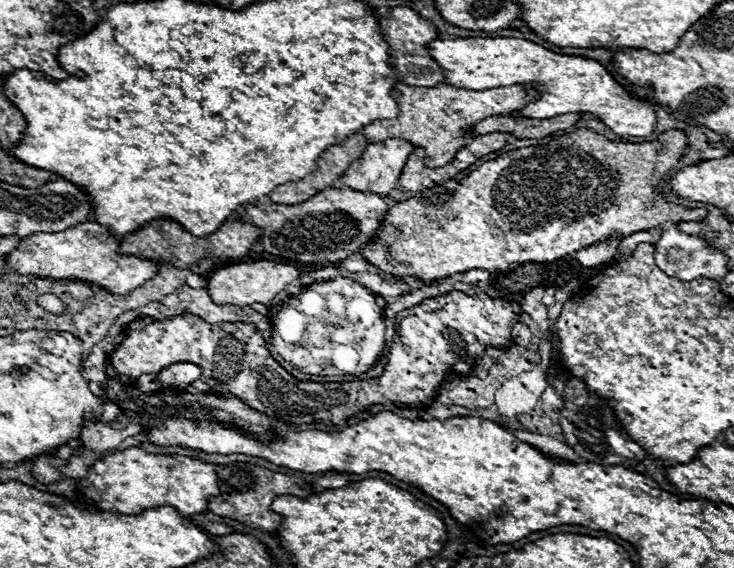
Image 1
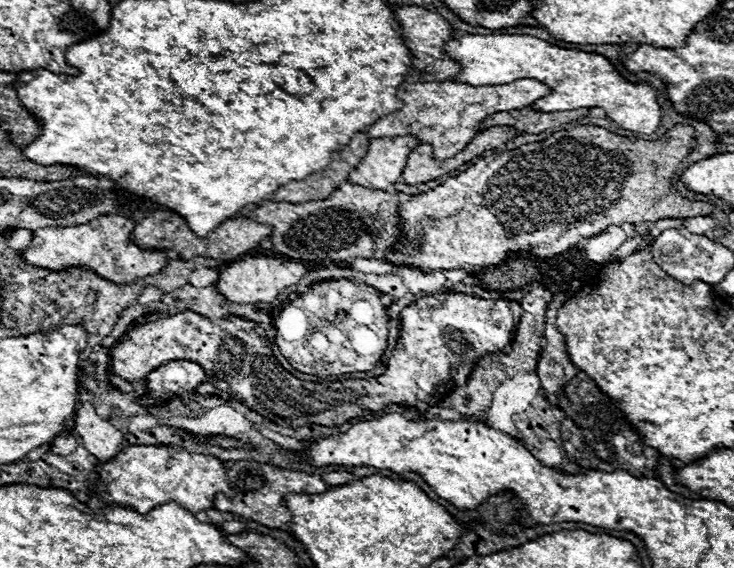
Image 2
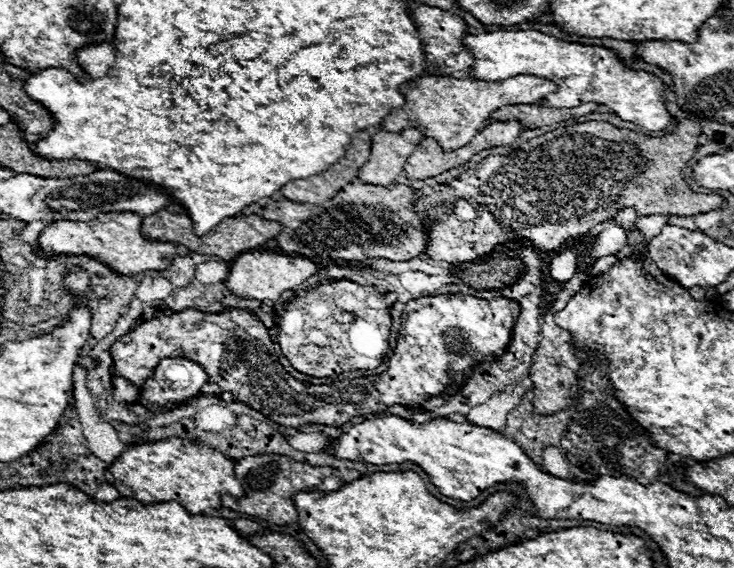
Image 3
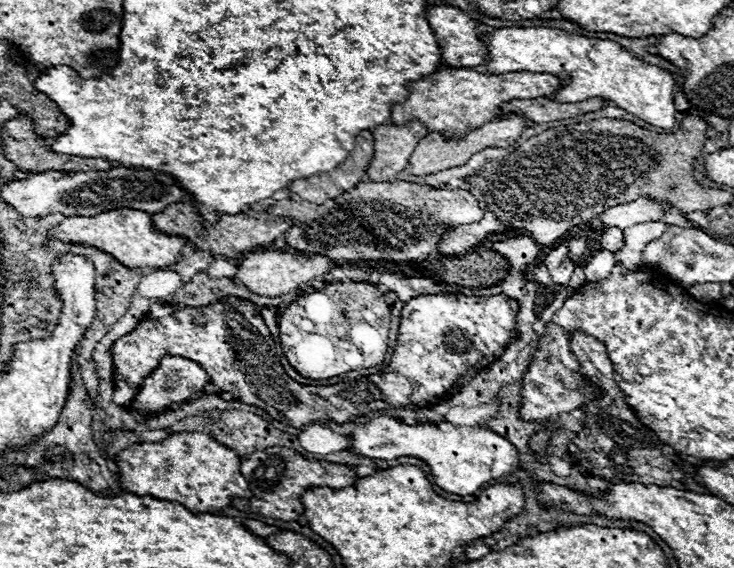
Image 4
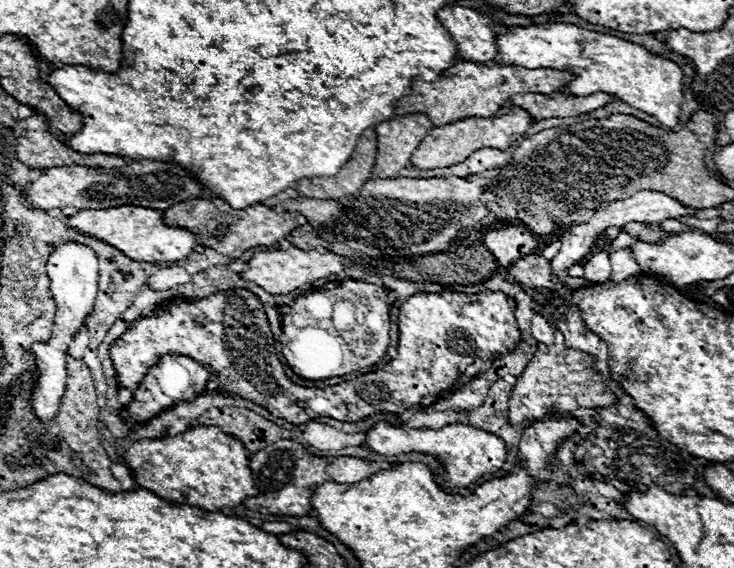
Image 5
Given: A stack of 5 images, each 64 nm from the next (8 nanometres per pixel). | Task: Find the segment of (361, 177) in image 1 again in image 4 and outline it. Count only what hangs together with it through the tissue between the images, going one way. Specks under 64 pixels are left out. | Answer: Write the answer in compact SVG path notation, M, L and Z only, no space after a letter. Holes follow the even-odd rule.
M418 122L406 126L378 126L374 132L374 156L366 174L372 182L394 182L396 174L408 166L416 144L428 134Z

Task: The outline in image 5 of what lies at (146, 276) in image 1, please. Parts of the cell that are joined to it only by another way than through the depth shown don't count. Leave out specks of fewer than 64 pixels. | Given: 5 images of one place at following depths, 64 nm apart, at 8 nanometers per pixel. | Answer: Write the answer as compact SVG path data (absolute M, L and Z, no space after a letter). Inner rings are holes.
M122 206L122 208L108 208L108 210L90 210L90 212L76 212L68 218L68 228L78 230L80 234L88 234L92 238L98 238L114 248L118 248L122 254L136 262L150 262L150 264L162 264L162 262L178 262L186 258L190 252L194 252L196 238L192 232L182 228L168 228L162 222L162 212L152 208L136 208L136 206Z

